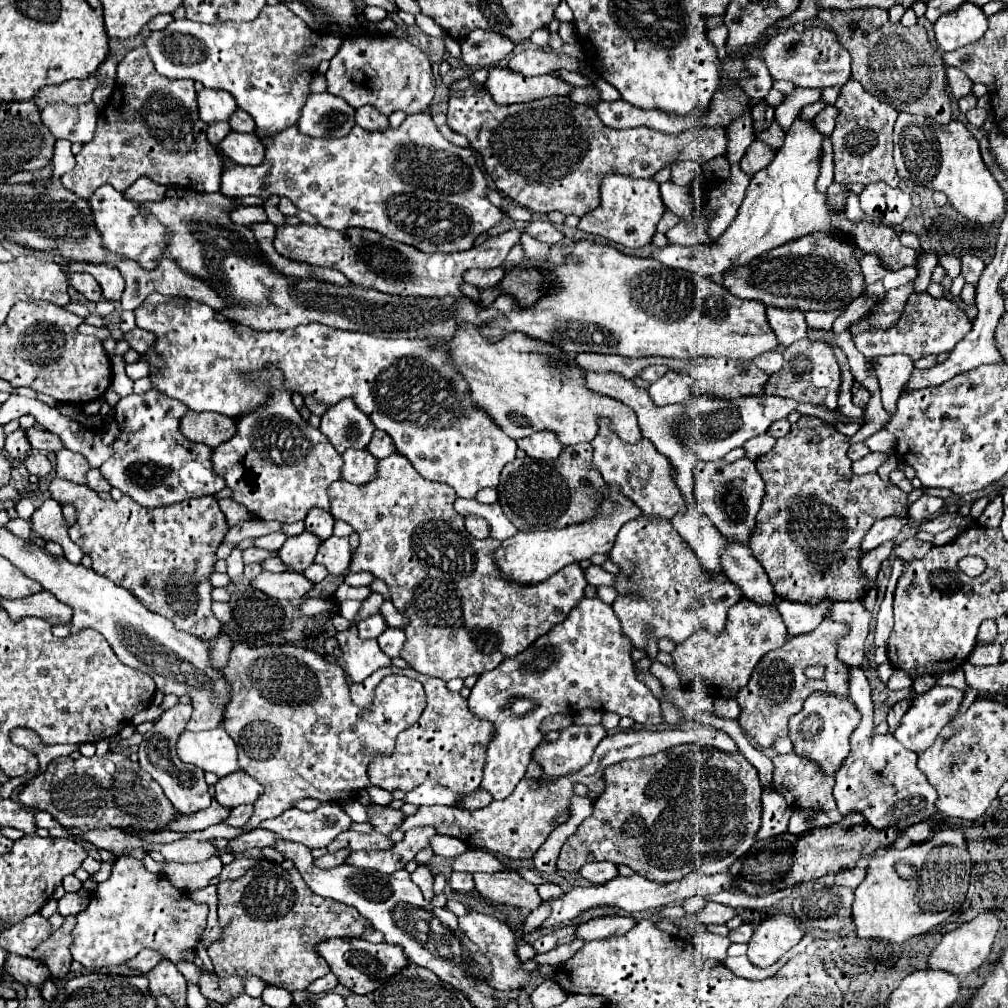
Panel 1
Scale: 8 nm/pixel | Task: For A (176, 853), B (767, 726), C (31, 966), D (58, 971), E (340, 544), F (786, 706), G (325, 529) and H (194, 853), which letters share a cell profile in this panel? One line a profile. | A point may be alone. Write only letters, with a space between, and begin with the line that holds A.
A H
B F
C
D
E
G

